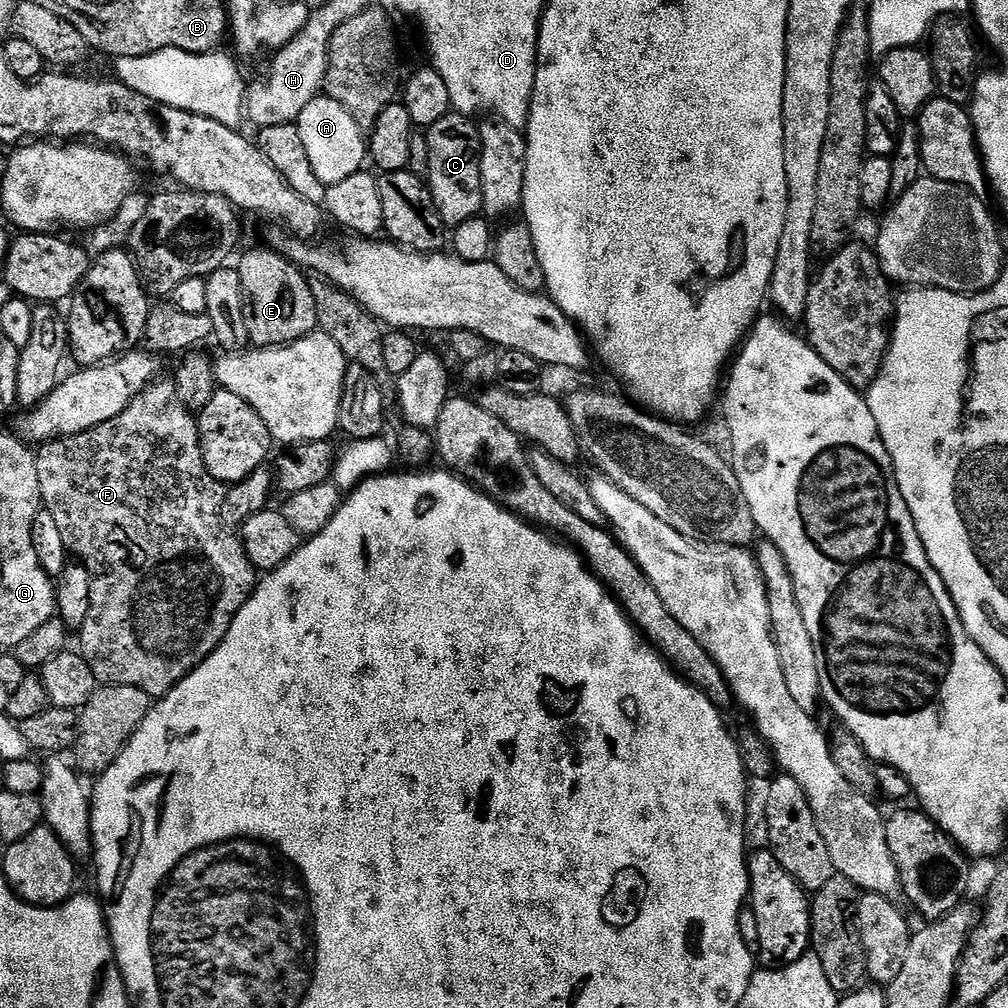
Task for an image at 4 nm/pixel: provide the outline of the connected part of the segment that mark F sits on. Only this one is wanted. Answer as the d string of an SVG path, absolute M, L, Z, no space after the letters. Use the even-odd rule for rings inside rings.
M157 379L141 390L130 402L130 406L126 406L126 410L118 414L118 418L110 418L110 422L94 426L82 434L61 436L58 440L41 443L36 452L38 486L43 507L50 514L54 514L55 520L58 521L62 542L66 542L69 553L83 564L84 569L92 576L90 614L78 629L78 651L101 685L134 686L153 698L166 695L224 641L230 630L230 622L234 622L238 610L242 610L244 603L251 598L258 583L258 569L252 565L246 554L244 544L240 540L240 529L252 517L253 512L263 512L269 507L268 499L271 498L272 492L274 493L274 477L267 467L254 470L250 478L237 484L221 484L209 474L200 449L200 425L197 417L180 401L175 383L171 379L164 379Z

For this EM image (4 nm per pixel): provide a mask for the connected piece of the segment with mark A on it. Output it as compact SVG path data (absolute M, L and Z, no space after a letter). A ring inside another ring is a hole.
M327 94L314 97L295 123L298 134L302 134L302 143L306 145L310 166L314 166L314 174L318 174L324 184L342 182L342 178L348 178L350 174L365 167L370 156L370 144L366 139L365 129L360 128L358 122L354 122L350 114L346 114L342 105L331 100Z

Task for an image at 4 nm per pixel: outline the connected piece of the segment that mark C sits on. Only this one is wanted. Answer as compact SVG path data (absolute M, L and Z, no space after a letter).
M453 110L447 112L442 118L438 118L438 122L434 122L426 129L429 146L429 168L426 183L434 198L434 206L442 218L442 222L449 229L457 228L467 220L477 219L484 206L480 189L480 141L477 125L472 123L473 121L469 117L462 116Z

